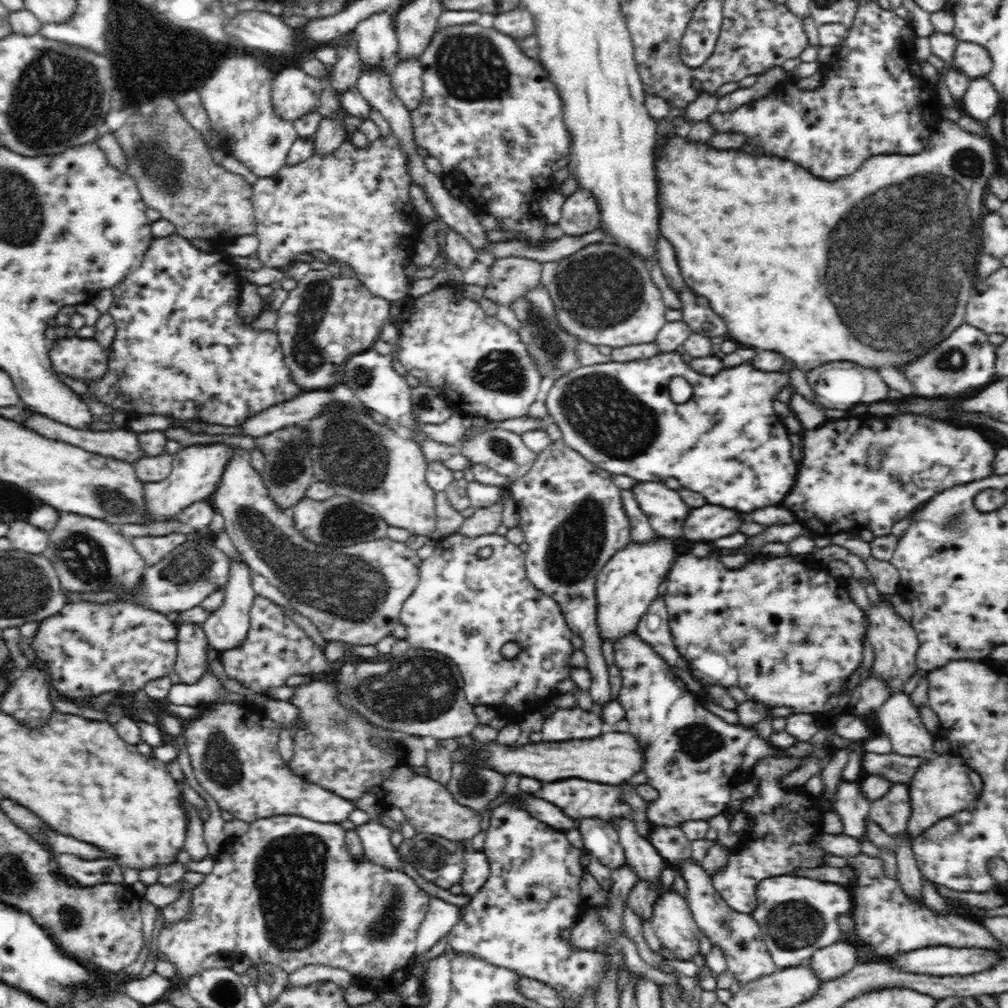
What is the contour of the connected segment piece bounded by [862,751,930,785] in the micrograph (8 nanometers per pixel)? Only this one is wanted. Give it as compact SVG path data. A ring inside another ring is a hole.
M892 751L890 754L876 754L867 752L863 754L863 772L869 774L883 774L884 778L894 783L908 784L917 768L926 765L930 760L923 757L902 756Z

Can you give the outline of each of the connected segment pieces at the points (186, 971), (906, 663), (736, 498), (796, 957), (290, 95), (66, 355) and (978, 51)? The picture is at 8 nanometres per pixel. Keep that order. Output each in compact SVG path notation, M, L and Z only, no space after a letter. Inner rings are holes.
M280 815L260 817L258 820L248 824L246 834L232 840L228 844L228 848L221 850L214 857L212 871L204 877L202 884L192 888L186 916L182 920L178 920L178 922L164 922L160 934L158 934L158 950L169 956L170 961L172 961L176 968L180 982L186 982L186 980L192 979L192 976L202 973L204 970L202 962L210 954L216 953L228 954L234 960L248 957L253 965L256 966L268 963L280 967L288 976L297 969L308 965L322 965L334 969L342 969L348 971L357 983L376 991L381 991L384 988L388 990L388 984L392 986L392 984L398 984L409 978L411 976L411 967L414 964L418 929L425 919L429 908L430 900L428 900L428 894L414 882L414 879L408 878L402 872L390 871L372 862L354 864L345 843L345 832L346 830L341 824L320 823L320 821L303 816Z
M887 600L870 602L869 608L862 612L868 620L866 636L875 652L875 663L870 674L880 676L884 683L892 686L894 692L898 692L902 690L902 684L916 672L914 664L916 664L916 650L919 650L917 632L911 622L907 622L896 613L893 605Z
M672 351L625 363L581 366L555 379L545 405L562 431L564 443L598 468L642 482L678 478L684 488L702 494L708 504L752 512L784 500L784 492L792 488L792 476L796 476L796 464L790 456L790 434L780 418L772 418L776 414L772 402L784 386L790 386L788 374L760 372L750 364L722 370L718 376L706 376L684 362L681 351ZM674 376L681 376L692 386L694 396L690 400L680 404L672 401L668 385Z
M780 875L768 877L759 883L756 888L756 908L750 915L763 932L764 942L776 966L784 969L805 966L815 950L842 940L843 932L836 918L840 914L850 912L850 908L852 908L852 894L838 884L830 884L830 881L816 880L811 877Z
M283 69L272 84L272 108L280 118L293 124L312 111L324 86L324 82L314 80L302 69Z
M65 337L49 349L51 370L59 377L91 381L107 372L108 353L95 338Z
M958 41L953 56L953 69L962 72L969 81L986 77L992 69L989 53L974 42Z

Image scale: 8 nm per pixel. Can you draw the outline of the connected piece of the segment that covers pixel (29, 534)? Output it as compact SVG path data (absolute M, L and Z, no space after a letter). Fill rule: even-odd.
M20 520L9 525L10 532L6 539L15 550L40 556L49 549L48 532L44 532L36 526L30 526L28 522L20 522Z

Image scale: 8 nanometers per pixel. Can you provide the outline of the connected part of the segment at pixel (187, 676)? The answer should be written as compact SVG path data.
M200 624L182 626L177 632L174 673L184 684L194 684L208 670L208 639Z

